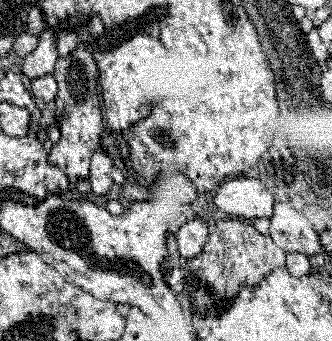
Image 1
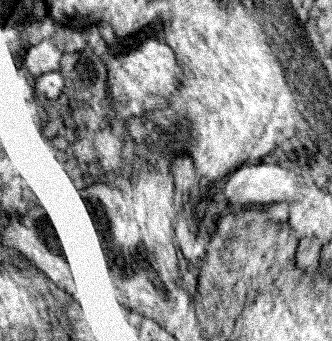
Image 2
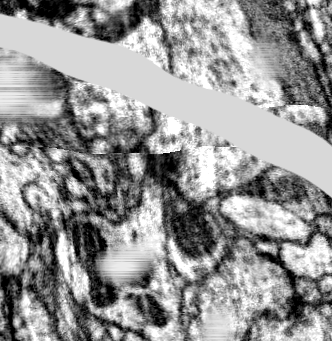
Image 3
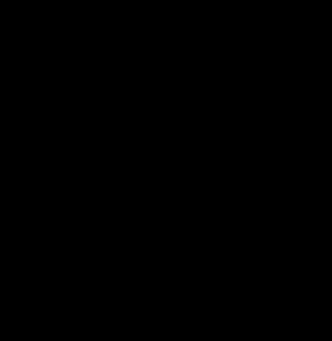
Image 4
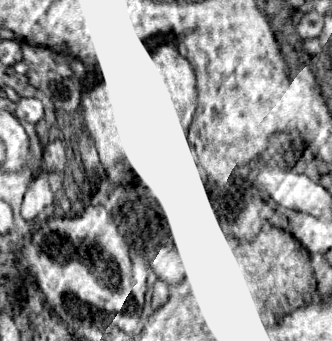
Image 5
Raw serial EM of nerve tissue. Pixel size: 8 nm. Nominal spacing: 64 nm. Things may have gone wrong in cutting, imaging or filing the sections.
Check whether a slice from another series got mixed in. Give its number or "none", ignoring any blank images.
none

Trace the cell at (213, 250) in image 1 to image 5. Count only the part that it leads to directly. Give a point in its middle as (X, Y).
(262, 281)

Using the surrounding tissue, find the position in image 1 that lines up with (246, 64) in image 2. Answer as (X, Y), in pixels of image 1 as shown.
(243, 73)

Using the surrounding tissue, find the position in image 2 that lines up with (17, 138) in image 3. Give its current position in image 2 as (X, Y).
(65, 125)

